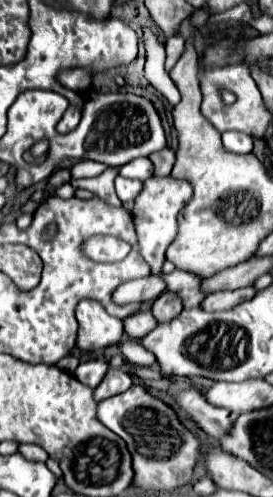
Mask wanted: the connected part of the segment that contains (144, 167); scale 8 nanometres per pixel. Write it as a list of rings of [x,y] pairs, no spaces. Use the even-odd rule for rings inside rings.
[[[148,158],[132,160],[132,164],[124,164],[120,168],[120,176],[124,178],[136,178],[136,180],[148,180],[154,174],[154,166]]]

